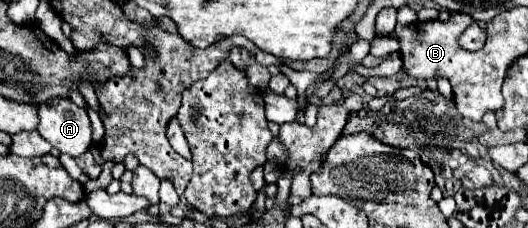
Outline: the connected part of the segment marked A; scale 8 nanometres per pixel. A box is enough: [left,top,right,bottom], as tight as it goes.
[38,98,90,158]

